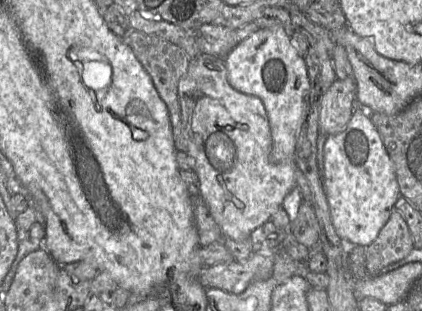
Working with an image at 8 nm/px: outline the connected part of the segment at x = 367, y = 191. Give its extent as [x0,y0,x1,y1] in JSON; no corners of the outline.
[323,106,400,247]

